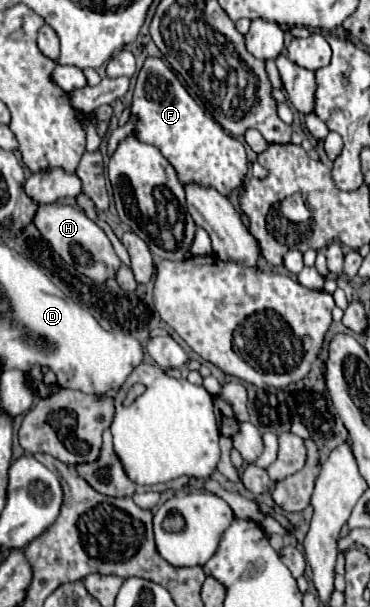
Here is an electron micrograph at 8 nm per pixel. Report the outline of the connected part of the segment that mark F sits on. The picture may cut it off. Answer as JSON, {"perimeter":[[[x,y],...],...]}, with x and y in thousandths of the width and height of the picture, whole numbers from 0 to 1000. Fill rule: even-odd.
{"perimeter":[[[395,96],[373,119],[357,188],[373,191],[368,221],[384,234],[416,237],[470,273],[492,303],[530,300],[573,306],[595,320],[643,310],[670,283],[665,247],[649,231],[622,224],[573,191],[562,191],[503,152],[465,112],[432,96]]]}

